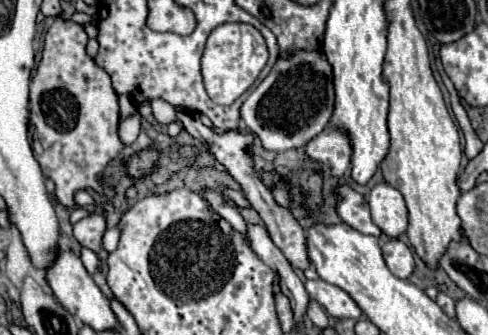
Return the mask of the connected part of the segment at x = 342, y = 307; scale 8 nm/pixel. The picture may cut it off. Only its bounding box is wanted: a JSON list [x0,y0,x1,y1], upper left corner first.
[306,280,360,318]

